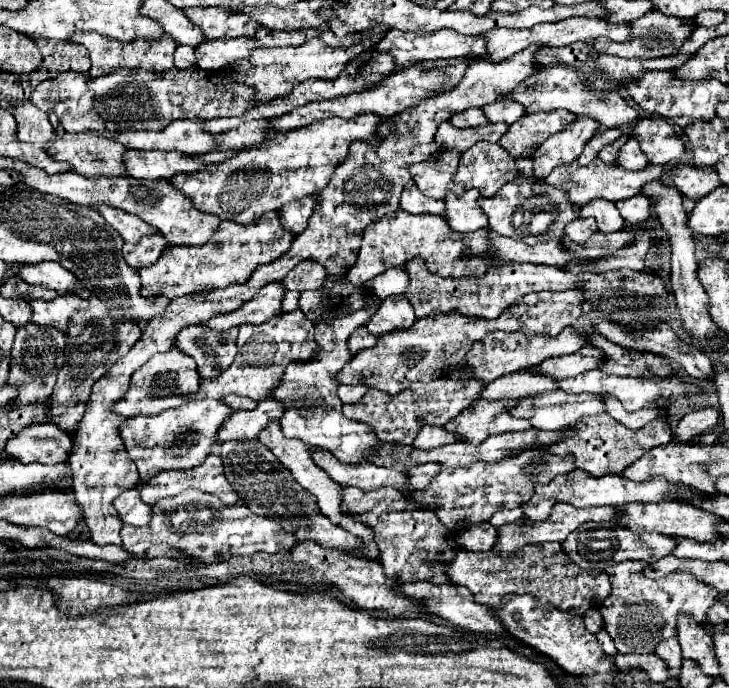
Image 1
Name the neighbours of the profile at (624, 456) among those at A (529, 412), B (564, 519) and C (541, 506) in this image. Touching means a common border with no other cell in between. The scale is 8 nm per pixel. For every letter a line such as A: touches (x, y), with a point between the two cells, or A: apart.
A: touches (588, 415)
B: apart
C: touches (595, 475)

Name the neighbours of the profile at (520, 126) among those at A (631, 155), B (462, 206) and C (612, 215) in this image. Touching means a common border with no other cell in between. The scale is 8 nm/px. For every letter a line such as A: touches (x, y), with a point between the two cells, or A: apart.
A: apart
B: apart
C: apart

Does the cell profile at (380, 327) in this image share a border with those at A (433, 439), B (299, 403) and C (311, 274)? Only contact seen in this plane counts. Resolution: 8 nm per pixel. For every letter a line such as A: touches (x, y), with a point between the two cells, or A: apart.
A: apart
B: touches (374, 312)
C: apart

